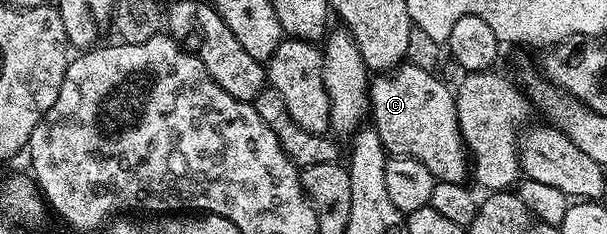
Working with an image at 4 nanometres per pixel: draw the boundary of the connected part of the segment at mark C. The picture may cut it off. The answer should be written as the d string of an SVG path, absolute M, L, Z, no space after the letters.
M404 62L370 81L369 120L377 130L383 147L391 156L417 158L435 175L436 181L464 183L469 176L469 153L457 122L455 92L447 89L433 73L419 64Z

